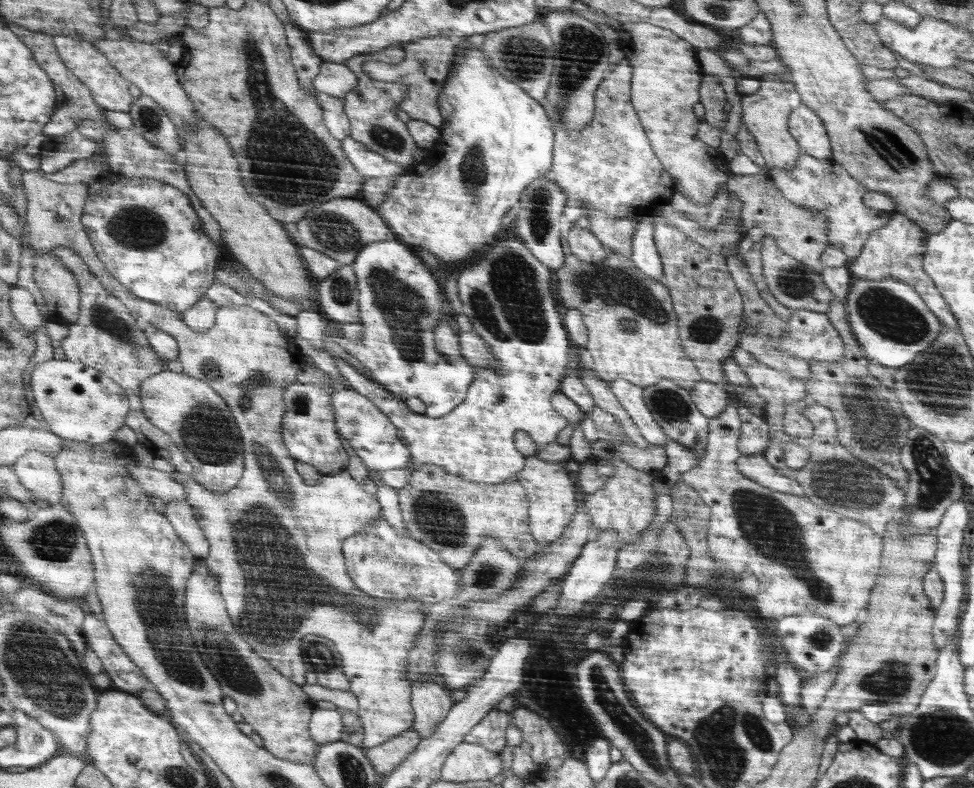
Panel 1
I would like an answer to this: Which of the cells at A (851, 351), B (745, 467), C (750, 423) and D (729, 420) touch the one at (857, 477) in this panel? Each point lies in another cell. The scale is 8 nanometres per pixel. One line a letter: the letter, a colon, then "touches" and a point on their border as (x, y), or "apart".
A: touches (837, 440)
B: touches (784, 474)
C: touches (769, 432)
D: touches (843, 515)

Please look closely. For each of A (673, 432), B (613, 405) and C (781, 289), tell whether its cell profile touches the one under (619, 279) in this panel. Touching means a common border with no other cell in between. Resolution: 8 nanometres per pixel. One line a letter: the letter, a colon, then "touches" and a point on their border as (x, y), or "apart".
A: touches (671, 381)
B: touches (599, 376)
C: apart

